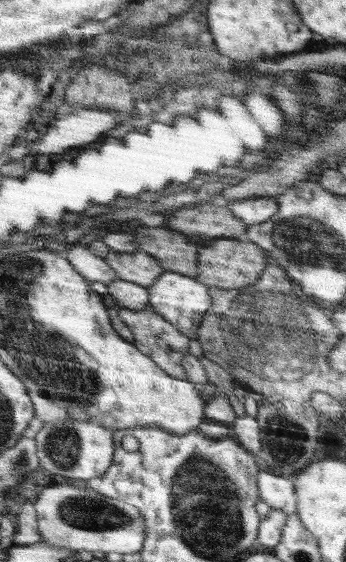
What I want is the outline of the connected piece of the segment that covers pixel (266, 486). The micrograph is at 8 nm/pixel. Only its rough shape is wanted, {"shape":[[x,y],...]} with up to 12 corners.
{"shape":[[261,471],[259,498],[271,508],[295,514],[297,494],[287,477]]}

